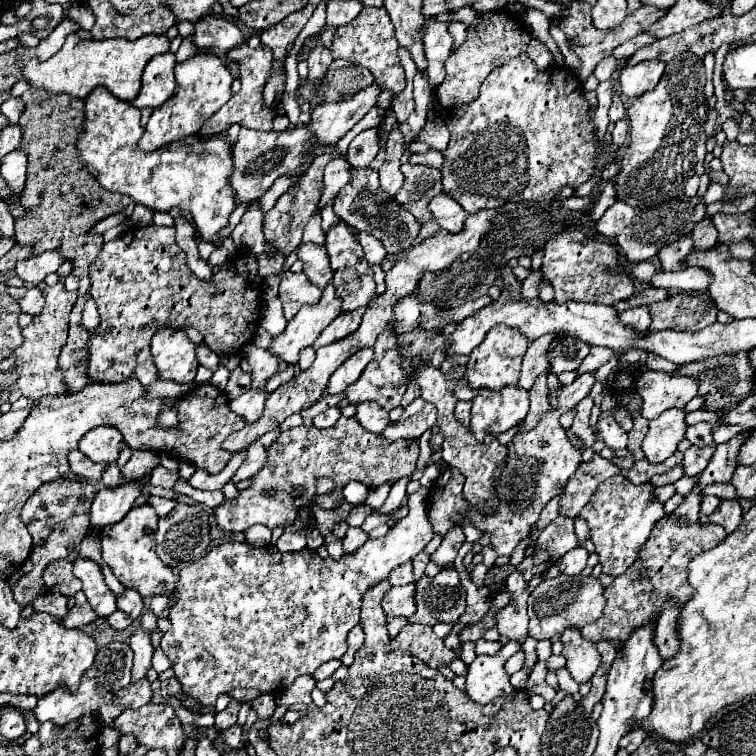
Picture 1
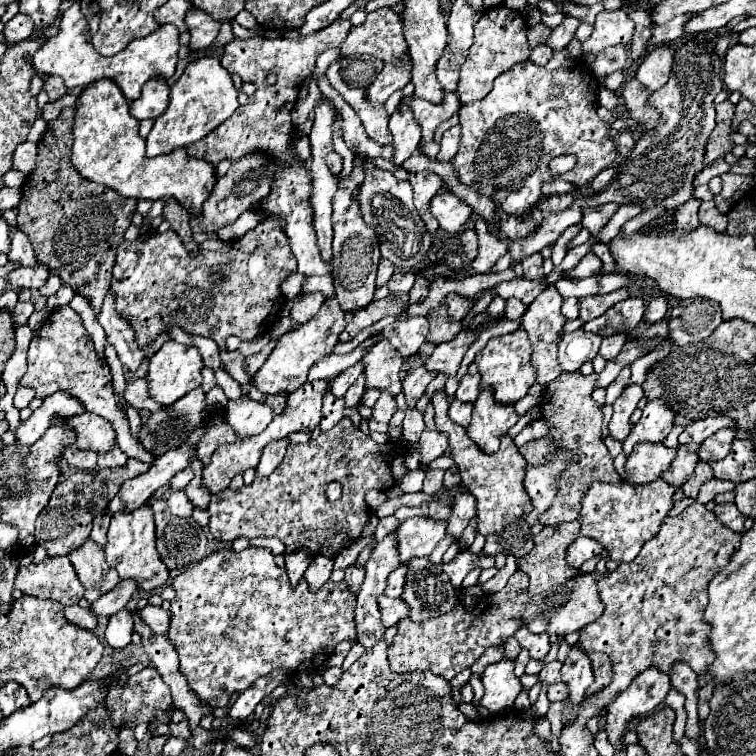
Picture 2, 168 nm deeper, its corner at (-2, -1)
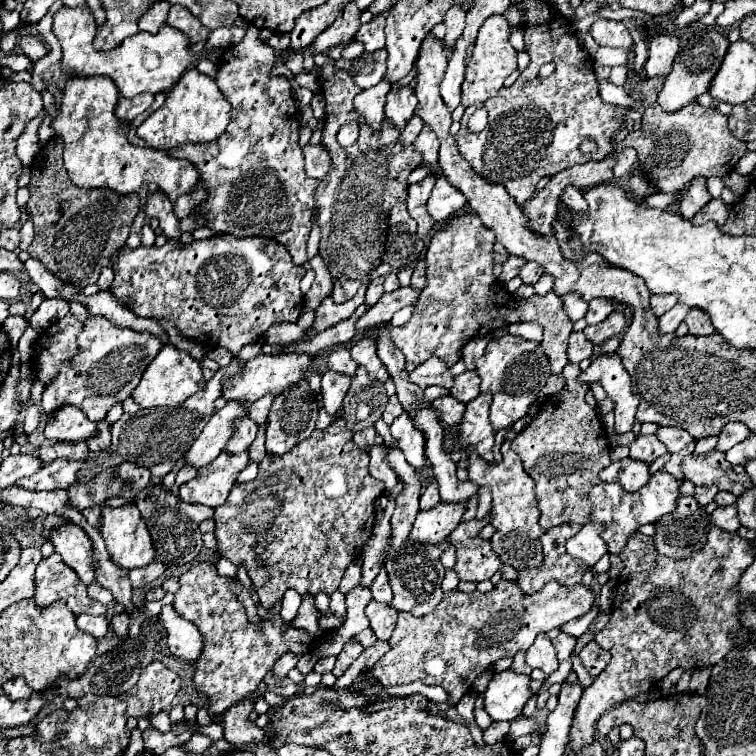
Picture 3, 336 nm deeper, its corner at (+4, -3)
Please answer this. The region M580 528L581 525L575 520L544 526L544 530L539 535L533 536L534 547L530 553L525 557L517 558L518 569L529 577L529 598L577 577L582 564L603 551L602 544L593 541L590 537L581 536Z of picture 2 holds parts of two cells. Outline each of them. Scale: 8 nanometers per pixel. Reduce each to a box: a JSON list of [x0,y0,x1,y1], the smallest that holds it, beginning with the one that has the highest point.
[[517,521,581,598],[566,536,602,570]]

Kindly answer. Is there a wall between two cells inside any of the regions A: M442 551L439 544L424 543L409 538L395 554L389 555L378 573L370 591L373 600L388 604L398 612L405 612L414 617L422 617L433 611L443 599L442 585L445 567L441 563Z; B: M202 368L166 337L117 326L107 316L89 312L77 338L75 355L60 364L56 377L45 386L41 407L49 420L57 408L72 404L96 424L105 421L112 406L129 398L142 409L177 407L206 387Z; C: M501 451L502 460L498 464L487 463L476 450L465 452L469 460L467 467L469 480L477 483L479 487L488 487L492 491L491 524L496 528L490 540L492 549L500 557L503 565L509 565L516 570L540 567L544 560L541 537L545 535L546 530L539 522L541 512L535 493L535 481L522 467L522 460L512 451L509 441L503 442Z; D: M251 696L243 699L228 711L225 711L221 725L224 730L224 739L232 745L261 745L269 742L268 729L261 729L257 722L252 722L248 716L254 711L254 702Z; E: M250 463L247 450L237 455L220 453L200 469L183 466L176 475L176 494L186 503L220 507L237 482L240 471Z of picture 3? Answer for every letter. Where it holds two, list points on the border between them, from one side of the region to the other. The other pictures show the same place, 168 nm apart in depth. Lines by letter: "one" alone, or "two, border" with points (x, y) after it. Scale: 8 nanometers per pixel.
A: two, border (383, 567), (392, 592), (391, 599), (386, 603)
B: two, border (168, 344), (147, 365), (139, 382), (133, 389), (131, 397)
C: one
D: one
E: two, border (197, 469), (196, 475), (192, 479), (182, 483), (177, 488)

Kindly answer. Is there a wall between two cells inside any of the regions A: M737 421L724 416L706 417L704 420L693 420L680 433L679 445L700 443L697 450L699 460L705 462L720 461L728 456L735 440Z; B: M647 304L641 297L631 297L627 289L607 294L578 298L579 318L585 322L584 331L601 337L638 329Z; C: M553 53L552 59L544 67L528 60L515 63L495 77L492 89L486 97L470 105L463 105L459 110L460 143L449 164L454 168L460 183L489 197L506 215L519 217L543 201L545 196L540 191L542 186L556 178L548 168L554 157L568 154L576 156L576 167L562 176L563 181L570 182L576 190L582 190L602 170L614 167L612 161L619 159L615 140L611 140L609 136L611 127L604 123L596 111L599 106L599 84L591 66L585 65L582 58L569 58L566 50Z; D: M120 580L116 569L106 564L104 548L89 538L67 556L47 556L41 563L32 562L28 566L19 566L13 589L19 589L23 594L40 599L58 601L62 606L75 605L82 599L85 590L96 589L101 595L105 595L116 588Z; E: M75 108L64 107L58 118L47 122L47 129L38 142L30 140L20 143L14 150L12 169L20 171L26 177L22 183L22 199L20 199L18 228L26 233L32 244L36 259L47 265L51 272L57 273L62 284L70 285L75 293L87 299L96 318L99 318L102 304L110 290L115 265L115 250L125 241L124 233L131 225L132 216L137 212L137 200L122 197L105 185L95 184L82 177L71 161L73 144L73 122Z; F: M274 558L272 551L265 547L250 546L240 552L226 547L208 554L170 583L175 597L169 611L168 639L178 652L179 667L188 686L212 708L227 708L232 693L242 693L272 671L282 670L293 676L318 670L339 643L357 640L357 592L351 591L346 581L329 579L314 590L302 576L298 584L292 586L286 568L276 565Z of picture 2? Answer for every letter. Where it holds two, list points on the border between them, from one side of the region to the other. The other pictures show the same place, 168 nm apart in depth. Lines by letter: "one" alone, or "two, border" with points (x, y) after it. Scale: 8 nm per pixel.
A: two, border (734, 430), (731, 427), (720, 428), (700, 443)
B: two, border (630, 297), (614, 303), (597, 317), (585, 322)
C: one
D: two, border (67, 556), (79, 582), (85, 589)
E: two, border (37, 142), (34, 166), (26, 175)
F: one

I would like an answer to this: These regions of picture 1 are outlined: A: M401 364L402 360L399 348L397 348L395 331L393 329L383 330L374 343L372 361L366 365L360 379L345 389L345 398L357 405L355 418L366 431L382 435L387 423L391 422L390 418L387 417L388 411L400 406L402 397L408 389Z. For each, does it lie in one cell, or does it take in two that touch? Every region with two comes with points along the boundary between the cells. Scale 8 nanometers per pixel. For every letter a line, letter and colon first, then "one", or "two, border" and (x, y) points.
A: two, border (356, 404), (365, 400), (376, 401), (387, 412)

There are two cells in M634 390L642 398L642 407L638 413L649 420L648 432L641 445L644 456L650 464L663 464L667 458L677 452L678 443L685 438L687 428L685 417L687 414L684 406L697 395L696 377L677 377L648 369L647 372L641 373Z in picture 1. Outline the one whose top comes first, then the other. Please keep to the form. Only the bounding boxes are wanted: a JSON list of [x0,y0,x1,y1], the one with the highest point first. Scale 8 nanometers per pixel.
[[634,369,697,421],[641,408,686,464]]

